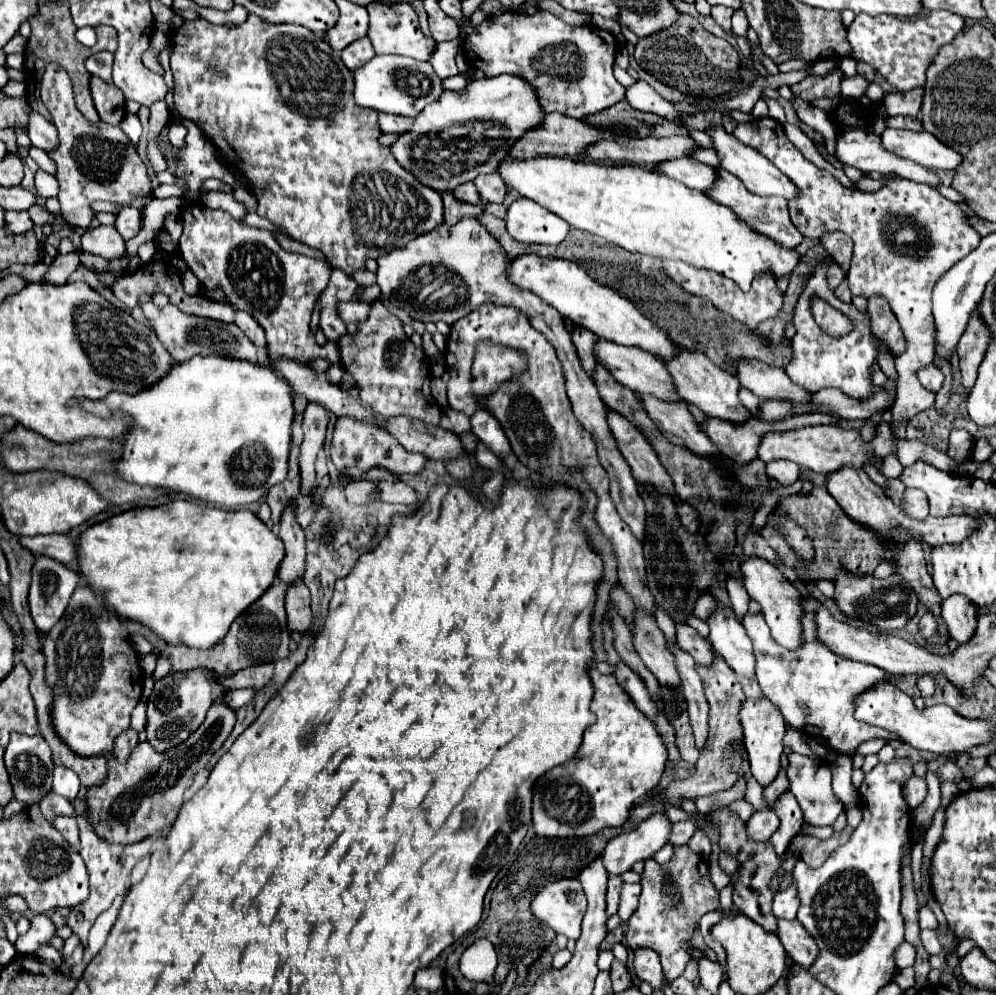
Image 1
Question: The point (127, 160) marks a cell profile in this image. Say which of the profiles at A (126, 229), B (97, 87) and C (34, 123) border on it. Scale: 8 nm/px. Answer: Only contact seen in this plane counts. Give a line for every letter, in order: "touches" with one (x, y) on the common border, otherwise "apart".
A: touches (127, 204)
B: touches (108, 123)
C: touches (57, 136)

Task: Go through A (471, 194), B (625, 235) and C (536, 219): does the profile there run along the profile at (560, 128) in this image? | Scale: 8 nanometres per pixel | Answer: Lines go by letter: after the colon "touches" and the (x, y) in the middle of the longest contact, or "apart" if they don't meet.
A: apart
B: touches (539, 156)
C: apart

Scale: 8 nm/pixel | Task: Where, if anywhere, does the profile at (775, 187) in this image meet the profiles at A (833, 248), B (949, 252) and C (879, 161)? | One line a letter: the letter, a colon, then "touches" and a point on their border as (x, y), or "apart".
A: apart
B: touches (772, 164)
C: apart

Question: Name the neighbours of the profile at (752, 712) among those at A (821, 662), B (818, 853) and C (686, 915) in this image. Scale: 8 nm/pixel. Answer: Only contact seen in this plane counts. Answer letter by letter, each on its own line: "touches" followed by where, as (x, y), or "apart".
A: touches (777, 707)
B: apart
C: apart

